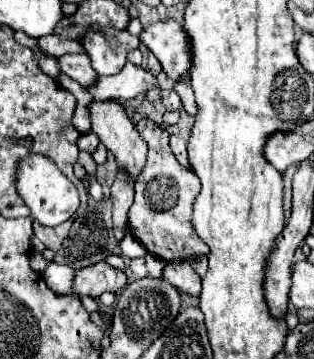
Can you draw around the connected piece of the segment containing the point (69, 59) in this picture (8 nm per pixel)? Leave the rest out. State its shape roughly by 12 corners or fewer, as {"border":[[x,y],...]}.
{"border":[[86,54],[58,58],[62,72],[84,88],[96,86],[98,74]]}

